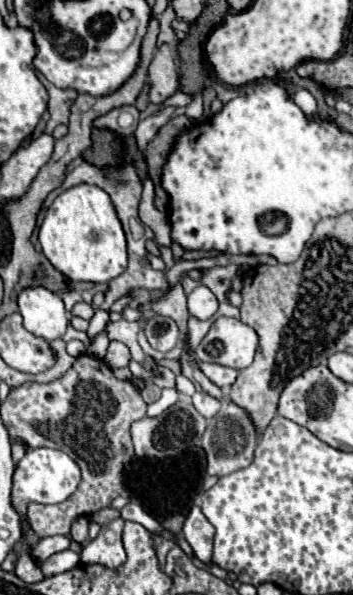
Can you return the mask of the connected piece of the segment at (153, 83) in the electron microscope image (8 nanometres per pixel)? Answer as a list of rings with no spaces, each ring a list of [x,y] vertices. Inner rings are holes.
[[[161,44],[151,60],[149,66],[149,100],[153,104],[161,104],[167,96],[179,90],[179,76],[175,54],[171,52],[169,44]]]

